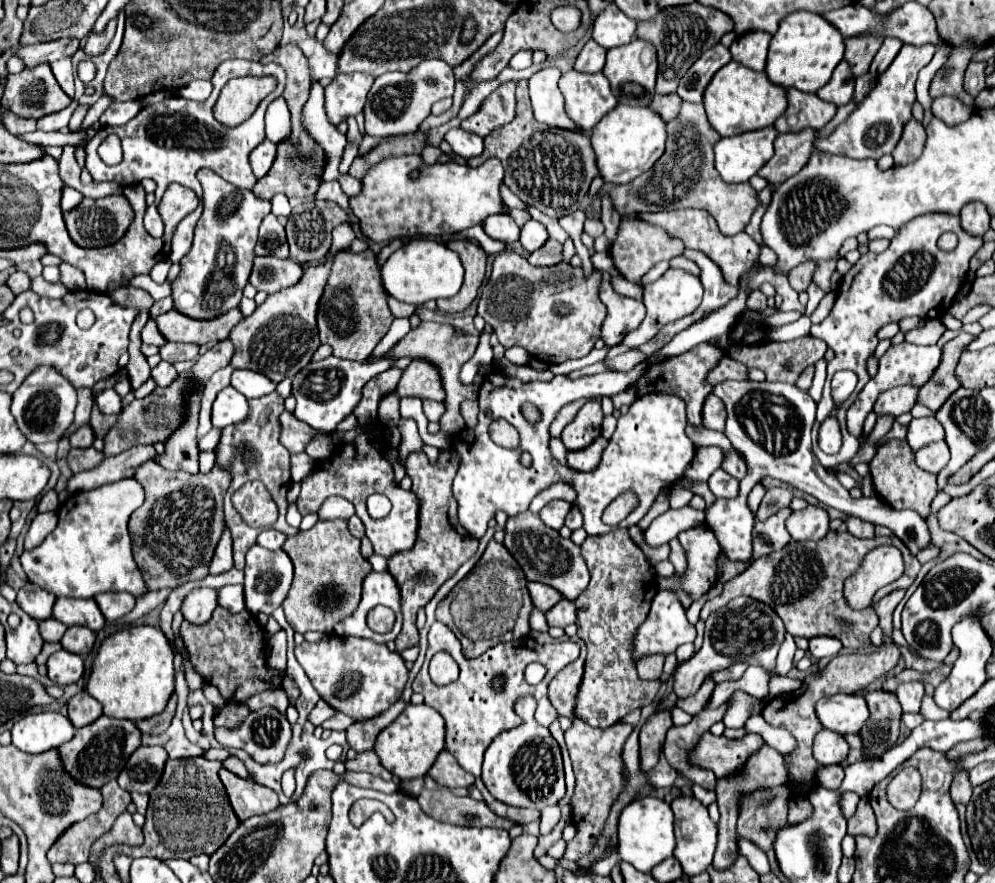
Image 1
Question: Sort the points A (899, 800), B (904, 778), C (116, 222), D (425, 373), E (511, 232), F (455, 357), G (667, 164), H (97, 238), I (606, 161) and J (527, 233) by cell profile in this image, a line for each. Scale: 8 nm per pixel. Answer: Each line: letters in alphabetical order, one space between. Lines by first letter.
A B
C H
D
E
F
G
I
J

